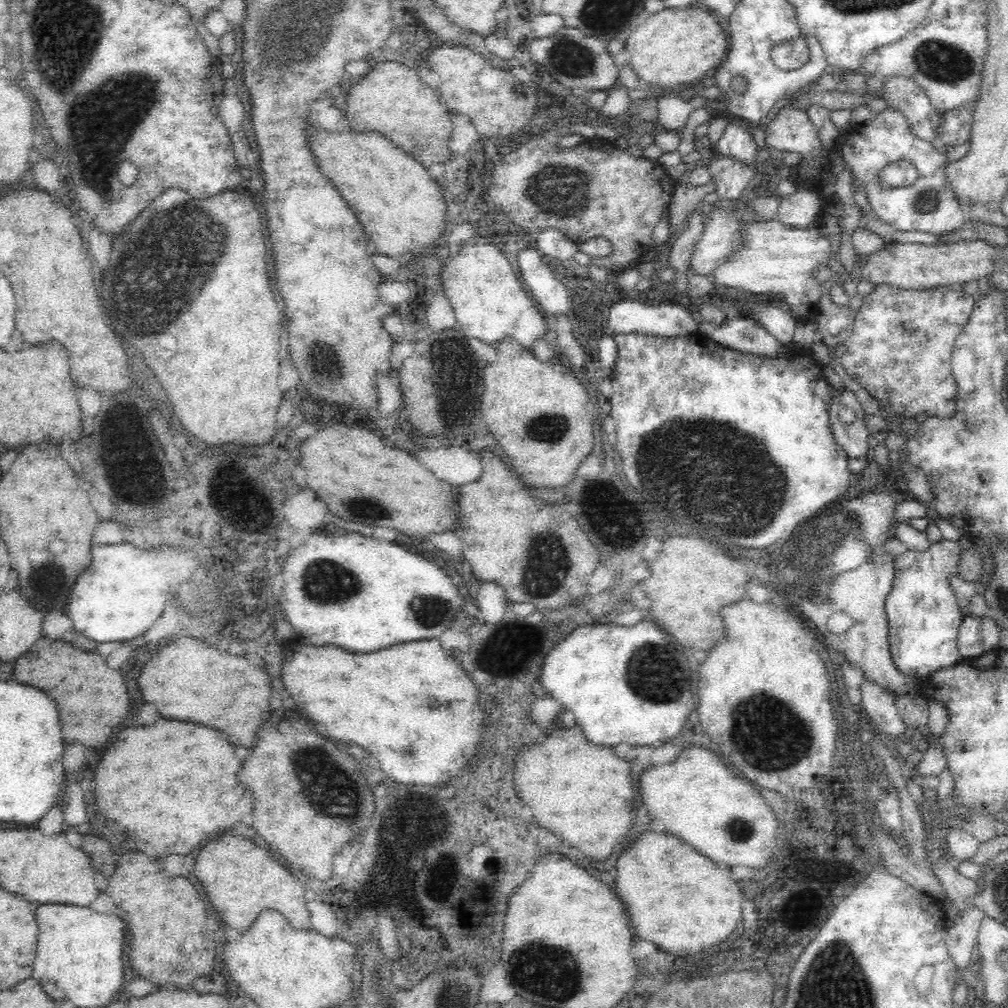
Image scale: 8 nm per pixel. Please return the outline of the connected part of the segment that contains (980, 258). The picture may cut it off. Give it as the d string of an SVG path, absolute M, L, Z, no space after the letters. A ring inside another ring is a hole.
M968 239L951 243L939 242L933 245L914 244L914 242L895 242L887 243L880 250L861 256L858 264L860 265L862 276L872 283L888 283L890 285L898 285L902 288L924 290L943 284L964 284L970 279L978 280L984 278L984 276L990 276L995 271L994 260L998 260L998 258L1005 259L1002 248L994 248L994 246L980 239Z

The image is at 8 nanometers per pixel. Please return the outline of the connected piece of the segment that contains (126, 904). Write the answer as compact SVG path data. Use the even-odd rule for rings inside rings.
M128 852L120 858L116 872L107 880L106 894L112 896L116 906L128 914L126 920L128 920L130 940L128 940L126 956L128 956L128 964L132 972L137 977L142 977L158 988L186 989L192 987L194 980L199 976L216 976L220 970L217 956L212 951L206 956L202 954L206 946L204 934L208 934L206 916L204 916L206 906L186 878L168 878L162 872L162 868L156 862L152 862L148 856L140 852Z

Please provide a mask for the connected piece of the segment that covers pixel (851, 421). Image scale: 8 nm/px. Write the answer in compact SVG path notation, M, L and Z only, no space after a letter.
M829 388L827 419L835 441L848 453L848 458L862 458L871 452L873 440L866 428L866 414L854 392Z

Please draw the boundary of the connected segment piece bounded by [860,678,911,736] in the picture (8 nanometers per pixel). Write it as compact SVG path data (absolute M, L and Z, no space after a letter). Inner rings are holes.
M865 678L860 688L862 696L860 710L872 722L875 729L892 736L904 736L911 733L911 729L898 713L896 698L882 692Z

